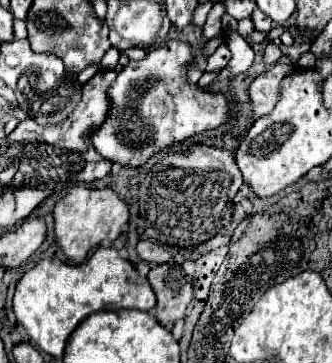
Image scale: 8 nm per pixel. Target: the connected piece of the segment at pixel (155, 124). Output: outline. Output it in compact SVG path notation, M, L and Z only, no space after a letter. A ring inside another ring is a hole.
M168 40L166 46L148 52L144 60L130 62L114 80L112 92L122 100L112 100L108 120L92 134L94 148L112 162L142 166L154 152L174 142L220 126L228 116L228 100L186 82L186 66L194 54L186 42Z

